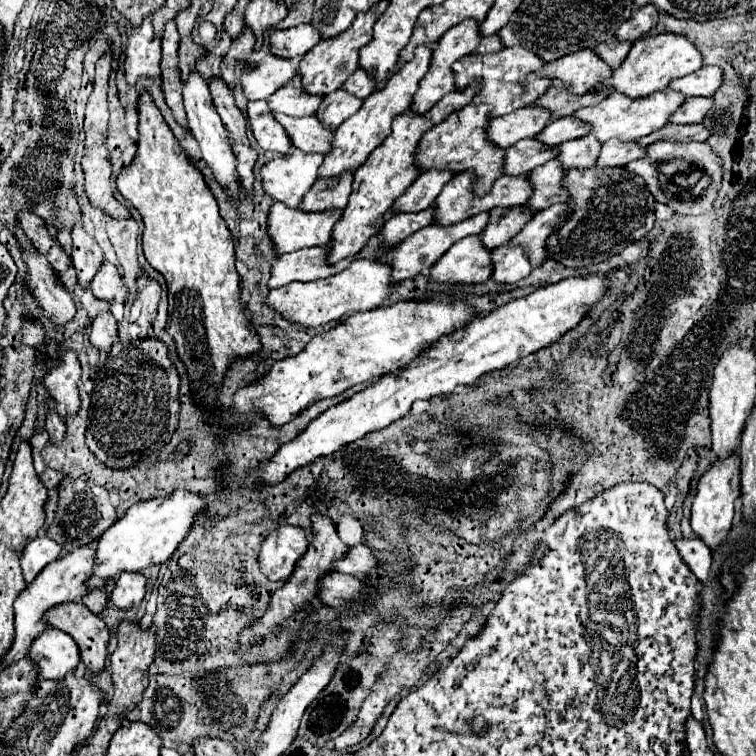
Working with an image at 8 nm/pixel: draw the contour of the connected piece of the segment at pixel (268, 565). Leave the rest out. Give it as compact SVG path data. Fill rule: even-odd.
M279 526L269 532L259 550L259 568L269 580L287 580L307 550L305 532L297 526Z

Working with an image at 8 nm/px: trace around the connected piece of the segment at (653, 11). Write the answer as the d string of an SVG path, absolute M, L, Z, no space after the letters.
M643 6L641 10L635 10L631 20L625 20L625 24L617 28L615 38L619 42L637 42L645 38L655 24L657 24L657 8Z

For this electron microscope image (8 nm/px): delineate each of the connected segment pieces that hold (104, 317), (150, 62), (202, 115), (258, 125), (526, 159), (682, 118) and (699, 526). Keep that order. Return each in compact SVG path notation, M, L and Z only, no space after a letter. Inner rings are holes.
M109 310L101 312L99 316L95 316L91 320L91 328L89 328L89 340L93 346L97 346L103 352L109 352L113 342L117 342L117 320L113 318L113 314Z
M143 18L141 26L125 26L127 44L125 44L125 78L133 86L139 78L159 80L161 68L161 36L153 32L151 18Z
M193 68L189 72L189 76L187 76L187 80L183 80L183 104L185 104L189 128L191 128L193 136L195 136L195 140L199 142L203 158L211 166L213 176L217 178L217 182L221 182L221 186L225 186L229 190L229 194L237 194L237 184L239 184L239 178L235 176L237 174L237 158L231 152L227 130L225 130L225 126L223 126L223 122L221 122L221 118L219 118L219 114L217 114L217 110L213 106L207 82L197 72L197 68Z
M265 100L247 102L247 116L253 136L263 150L273 150L281 154L287 154L291 150L289 138L285 138L285 130L281 130L281 126L273 122L271 110Z
M535 138L521 140L505 150L503 174L507 174L507 176L529 174L537 166L555 158L555 154L557 154L557 148L549 150L547 146L541 146L541 142L537 142Z
M687 98L669 118L673 124L697 124L709 112L711 98Z
M735 450L733 454L729 454L729 458L715 460L697 484L697 496L695 496L693 508L691 508L691 526L693 526L695 534L701 540L705 540L705 544L709 548L717 548L725 540L725 536L731 528L733 516L735 516L735 500L739 496L739 478L741 478L737 458L739 458L739 454Z

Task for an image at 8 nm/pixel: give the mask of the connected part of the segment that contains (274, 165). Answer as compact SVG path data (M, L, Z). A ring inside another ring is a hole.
M301 150L269 160L261 166L265 194L269 194L277 202L283 202L289 208L295 208L297 202L301 202L303 194L317 180L317 170L321 162L321 154L301 154Z

